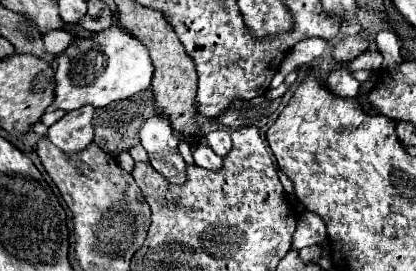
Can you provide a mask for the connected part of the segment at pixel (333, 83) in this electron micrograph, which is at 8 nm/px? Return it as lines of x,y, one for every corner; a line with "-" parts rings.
338,67
336,71
332,71
332,75
326,79
326,89
330,89
334,95
338,97
344,97
344,99
350,99
350,97
356,97
358,95
358,89
360,89
360,83
352,77
352,73
344,67

